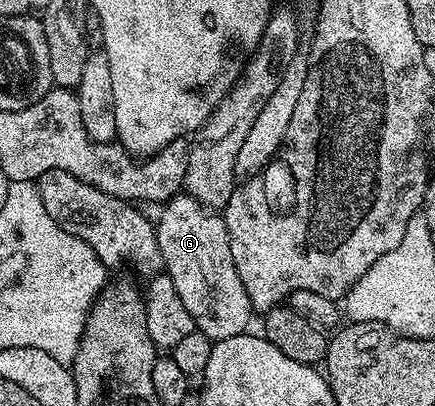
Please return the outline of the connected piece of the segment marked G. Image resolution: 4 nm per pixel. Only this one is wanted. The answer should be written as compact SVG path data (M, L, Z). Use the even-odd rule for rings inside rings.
M178 195L164 202L161 218L156 218L157 242L161 248L164 272L175 283L179 299L191 311L196 332L207 335L213 341L231 339L250 328L249 320L255 310L239 271L235 271L235 259L231 259L229 232L224 216L207 209L194 197Z

